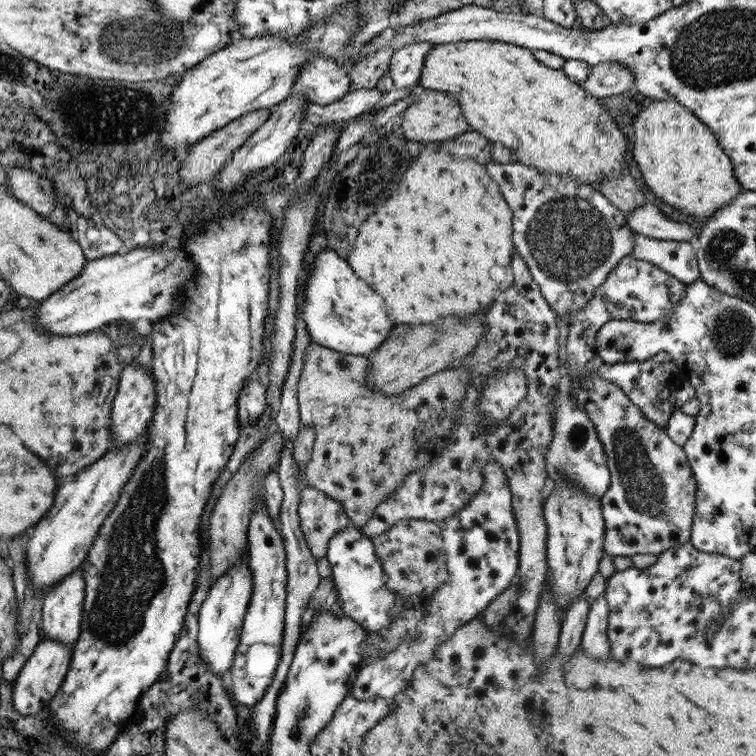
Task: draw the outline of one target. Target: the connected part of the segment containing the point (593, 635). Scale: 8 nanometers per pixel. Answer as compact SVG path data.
M602 592L588 608L580 640L583 652L591 658L597 658L597 660L603 660L603 658L610 656L609 640L607 640L606 634L608 611L609 608L607 608Z

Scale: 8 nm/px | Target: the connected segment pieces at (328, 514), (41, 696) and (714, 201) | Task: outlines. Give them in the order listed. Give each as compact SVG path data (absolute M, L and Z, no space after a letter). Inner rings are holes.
M304 481L298 500L297 516L303 540L315 561L325 558L327 542L335 532L350 526L341 503Z
M43 638L35 645L33 652L23 663L18 675L13 680L11 704L19 716L35 716L41 708L47 706L65 677L72 652L73 646L65 646L59 640L49 640L49 638Z
M673 99L640 103L631 121L631 140L631 158L635 160L645 186L687 217L705 222L743 191L733 176L730 158L719 148L713 132Z

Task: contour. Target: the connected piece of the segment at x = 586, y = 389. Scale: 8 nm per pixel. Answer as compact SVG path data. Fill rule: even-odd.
M587 372L577 381L581 383L581 388L568 386L570 396L585 409L585 415L593 423L594 432L603 444L610 475L609 486L599 500L603 518L603 554L611 559L633 554L658 555L689 541L695 507L695 481L683 449L667 436L663 428L647 420L615 384L595 376L595 372Z

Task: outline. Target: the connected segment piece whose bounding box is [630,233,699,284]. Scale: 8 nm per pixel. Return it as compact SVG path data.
M634 234L630 255L637 260L645 260L679 282L689 284L699 279L698 266L694 255L694 244L673 240L659 240L651 236Z

